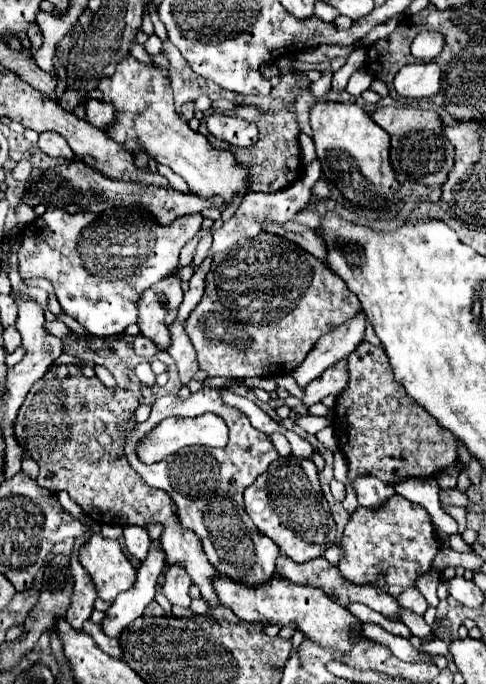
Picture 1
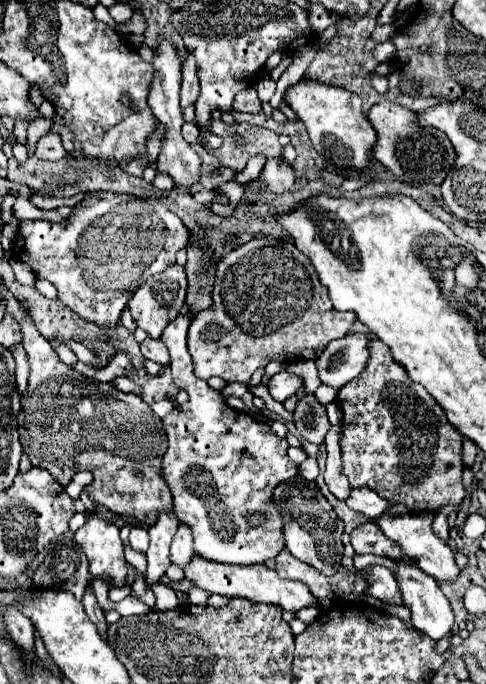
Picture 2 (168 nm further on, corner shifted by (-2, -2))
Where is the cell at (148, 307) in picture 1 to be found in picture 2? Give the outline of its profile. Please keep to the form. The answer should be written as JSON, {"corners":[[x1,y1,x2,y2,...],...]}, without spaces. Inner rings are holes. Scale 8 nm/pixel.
{"corners":[[172,264,170,268,166,268,166,272,160,272,158,276,152,276,150,280,146,280,146,284,142,284,134,292,132,300,128,302,128,308,130,308,132,318,138,328,146,330,150,334,150,338,160,338,166,324,170,324,170,320,174,320,178,316,178,312,184,304,184,296,186,296,184,268,178,264]]}

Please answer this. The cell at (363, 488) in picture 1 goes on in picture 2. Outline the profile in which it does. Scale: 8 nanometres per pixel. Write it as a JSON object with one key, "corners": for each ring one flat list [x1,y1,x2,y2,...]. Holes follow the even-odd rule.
{"corners":[[420,512,420,514,404,514,404,516,386,516,386,514,382,514,380,518,378,518,378,526,380,526,380,530,390,538,390,540,394,540,400,548,402,548,402,552,410,558,410,560,414,560,416,562,416,566,420,568,420,570,424,570,426,574,430,574,430,576,434,576,436,580,454,580,456,576,458,576,458,566,456,566,456,562,454,562,454,554,452,554,452,550,450,550,450,546,442,540,442,538,438,538,436,534,434,534,434,530,432,530,432,520,434,520,434,516,430,516,430,512]]}

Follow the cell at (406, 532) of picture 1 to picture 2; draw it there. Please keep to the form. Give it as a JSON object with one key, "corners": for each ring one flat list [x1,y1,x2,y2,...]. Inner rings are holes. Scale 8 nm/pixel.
{"corners":[[366,522,354,528,350,538,356,554,376,554,376,556,386,556,386,558,404,560,404,562,410,560,402,554,402,550,390,538,382,534,382,530,374,522]]}

